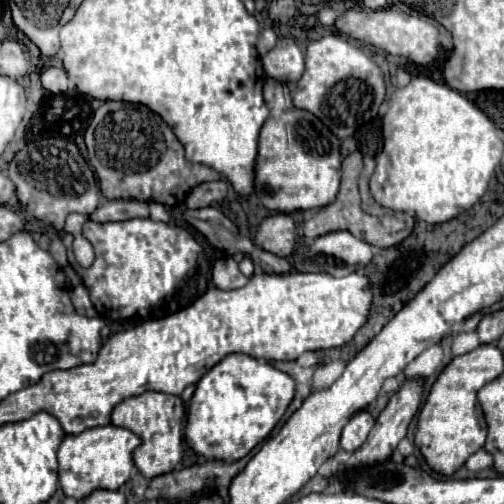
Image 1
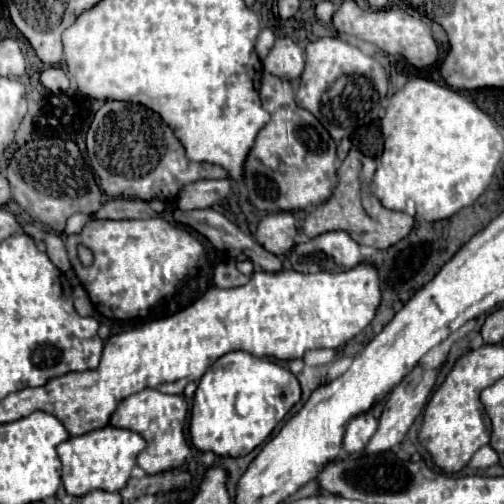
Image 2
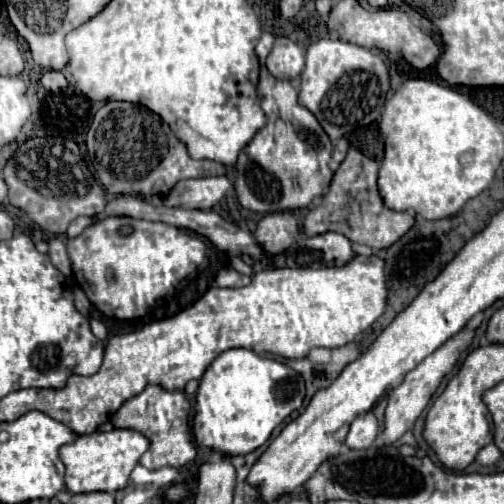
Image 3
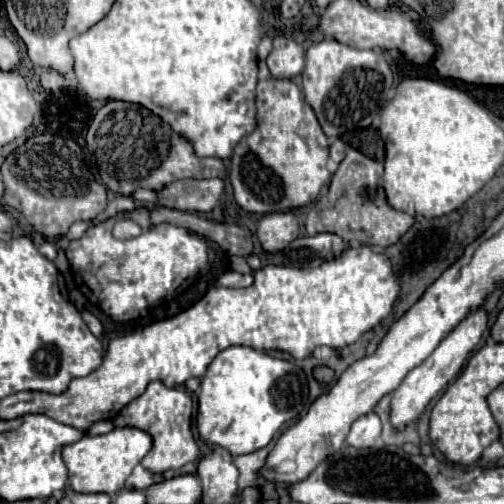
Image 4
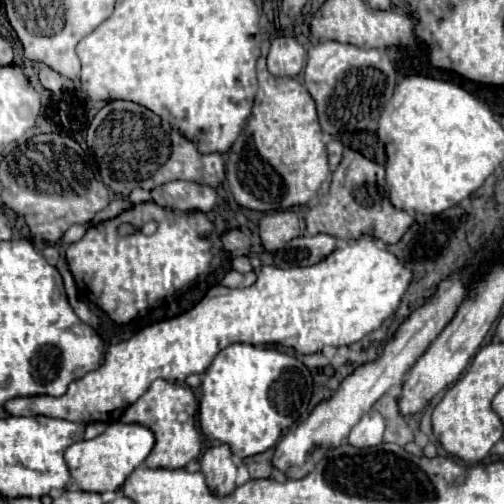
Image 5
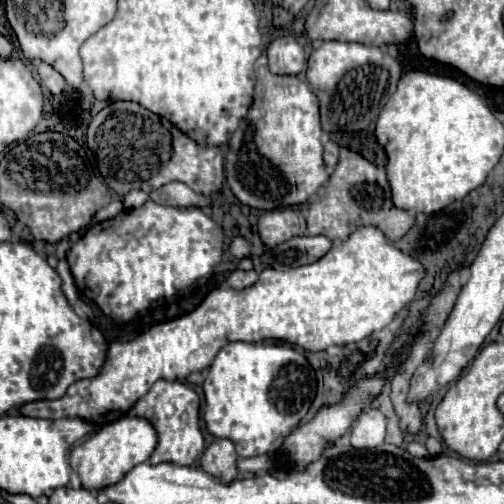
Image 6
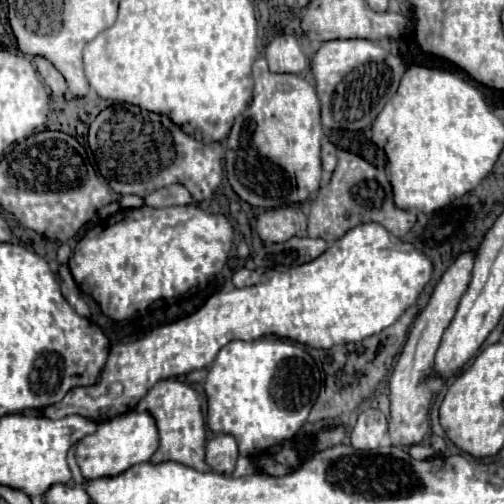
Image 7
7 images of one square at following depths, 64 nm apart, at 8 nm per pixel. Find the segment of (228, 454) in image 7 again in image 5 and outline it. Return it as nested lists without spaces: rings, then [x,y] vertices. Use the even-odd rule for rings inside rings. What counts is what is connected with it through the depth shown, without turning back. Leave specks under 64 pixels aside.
[[[216,442],[200,458],[200,472],[208,476],[208,484],[216,492],[232,492],[236,488],[236,464],[232,460],[232,450],[224,442]]]

